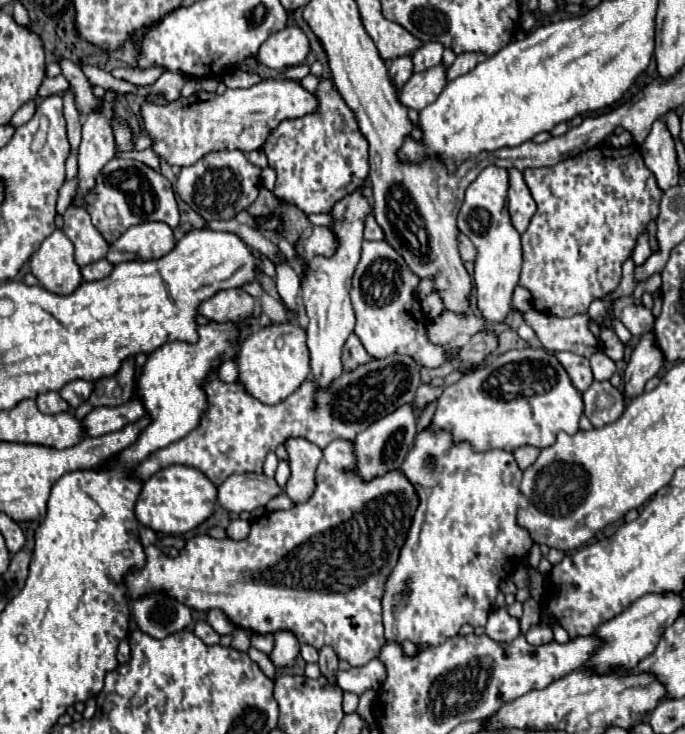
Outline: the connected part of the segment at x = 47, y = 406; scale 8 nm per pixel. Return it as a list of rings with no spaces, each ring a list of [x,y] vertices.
[[[57,391],[39,395],[37,397],[37,407],[39,407],[41,413],[63,413],[63,411],[69,411],[69,403],[65,399],[61,399],[61,395]]]

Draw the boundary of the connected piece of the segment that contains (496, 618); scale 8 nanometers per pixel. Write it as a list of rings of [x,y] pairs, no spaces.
[[[493,609],[489,615],[489,621],[485,625],[485,633],[493,641],[513,641],[519,631],[519,621],[507,613],[507,609]]]

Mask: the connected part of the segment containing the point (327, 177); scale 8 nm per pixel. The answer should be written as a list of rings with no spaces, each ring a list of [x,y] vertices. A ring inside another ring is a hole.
[[[321,77],[315,97],[319,97],[319,109],[315,113],[281,121],[263,145],[269,167],[277,173],[275,199],[295,205],[303,213],[327,213],[335,201],[359,189],[369,175],[367,139],[359,133],[355,113],[351,113],[331,77]]]

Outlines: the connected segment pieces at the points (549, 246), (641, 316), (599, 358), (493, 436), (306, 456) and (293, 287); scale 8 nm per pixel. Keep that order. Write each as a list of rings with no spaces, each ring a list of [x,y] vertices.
[[[611,145],[609,149],[593,147],[551,167],[525,169],[523,175],[537,203],[537,211],[529,227],[521,233],[523,271],[519,285],[529,289],[537,311],[557,317],[587,313],[591,301],[603,299],[603,295],[617,289],[621,281],[621,265],[631,257],[637,237],[647,231],[647,223],[657,219],[663,191],[659,189],[655,175],[645,167],[637,145],[621,149],[611,149]]]
[[[629,305],[621,311],[621,321],[635,337],[641,337],[653,329],[655,317],[643,305]]]
[[[603,351],[595,353],[589,357],[589,363],[591,363],[591,371],[593,371],[593,377],[597,381],[603,381],[603,379],[611,379],[611,375],[616,373],[617,367],[613,359],[609,359]]]
[[[525,347],[521,351],[507,351],[495,357],[495,361],[489,367],[475,371],[471,375],[463,375],[457,383],[447,385],[441,397],[437,399],[437,409],[433,413],[429,431],[431,433],[447,431],[455,443],[469,443],[477,453],[489,449],[515,451],[517,447],[523,445],[543,449],[557,441],[559,431],[575,435],[579,431],[581,413],[583,413],[581,393],[571,385],[571,379],[559,365],[559,361],[543,349]]]
[[[289,437],[283,445],[289,453],[291,465],[291,479],[285,493],[293,499],[293,503],[303,503],[315,491],[315,469],[323,457],[323,451],[303,437]]]
[[[287,261],[275,263],[275,273],[277,273],[277,289],[283,299],[283,303],[289,309],[297,309],[297,293],[301,289],[301,279],[295,273],[295,269]]]

